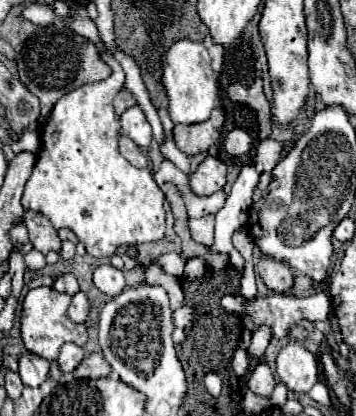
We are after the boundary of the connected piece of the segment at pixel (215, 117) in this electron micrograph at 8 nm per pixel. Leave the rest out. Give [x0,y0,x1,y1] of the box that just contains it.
[174,109,224,155]

